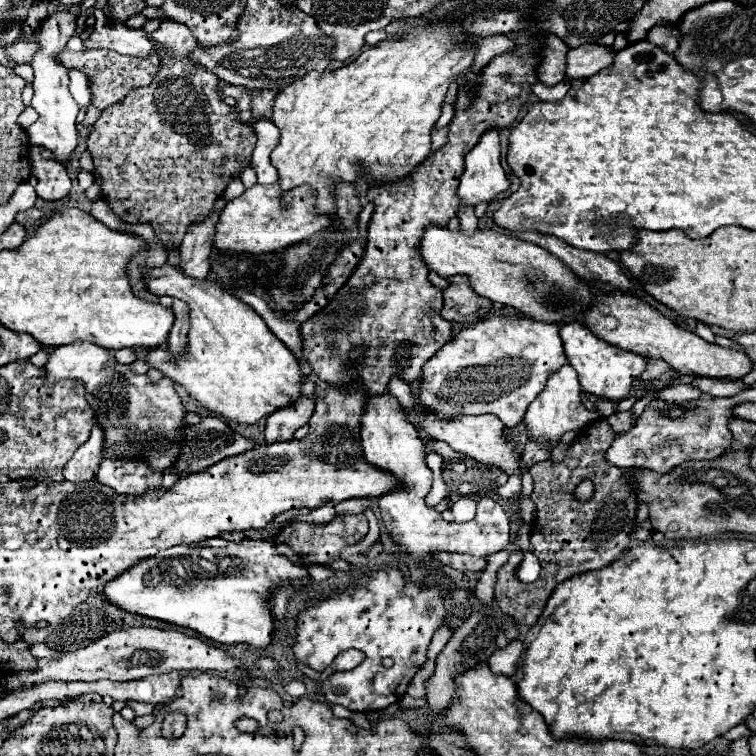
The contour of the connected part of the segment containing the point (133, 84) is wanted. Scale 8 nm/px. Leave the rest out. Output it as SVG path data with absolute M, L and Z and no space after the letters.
M60 51L56 55L58 63L62 63L66 69L78 69L86 75L88 85L90 85L90 101L98 111L104 111L106 107L120 103L128 91L136 89L136 87L144 87L150 85L150 81L154 79L154 75L160 69L160 59L150 55L150 57L124 57L124 55L114 55L114 51Z

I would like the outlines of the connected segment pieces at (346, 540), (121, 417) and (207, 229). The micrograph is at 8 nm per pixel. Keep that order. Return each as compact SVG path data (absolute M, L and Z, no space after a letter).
M336 515L328 525L308 525L300 521L290 521L274 539L274 545L280 555L286 559L300 563L302 567L312 567L312 565L322 565L338 559L338 551L346 545L358 543L364 535L368 533L368 521L364 515Z
M74 341L70 345L52 349L50 359L46 363L46 377L50 379L50 383L54 383L56 379L78 379L84 383L86 393L90 395L90 407L94 407L96 421L98 421L100 429L104 431L104 443L102 443L104 457L108 457L108 459L140 459L140 461L146 461L152 471L158 471L158 473L164 473L166 469L174 467L176 459L180 457L182 445L186 443L184 429L188 425L184 421L186 409L174 389L172 379L162 377L158 383L152 383L146 373L144 375L134 373L128 365L120 365L114 359L112 351L108 351L96 343L90 343L90 341Z
M218 199L212 207L212 211L200 219L194 221L180 245L180 257L182 257L182 269L186 275L194 279L206 279L210 273L210 255L212 255L212 235L214 227L218 223L220 211L226 207L226 199Z

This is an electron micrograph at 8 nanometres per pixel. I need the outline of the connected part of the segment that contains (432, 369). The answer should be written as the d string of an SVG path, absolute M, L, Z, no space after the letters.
M494 315L464 327L456 333L450 343L442 347L442 351L434 353L426 365L422 367L422 385L418 391L416 405L424 411L432 411L442 419L454 419L460 415L484 415L492 413L506 423L506 427L516 427L528 409L528 405L536 399L536 395L546 387L548 377L558 371L566 363L560 329L554 323L540 323L530 317L510 317L510 315Z

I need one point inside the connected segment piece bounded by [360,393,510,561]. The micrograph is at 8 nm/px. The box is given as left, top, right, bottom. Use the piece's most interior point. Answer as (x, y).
(390, 441)

